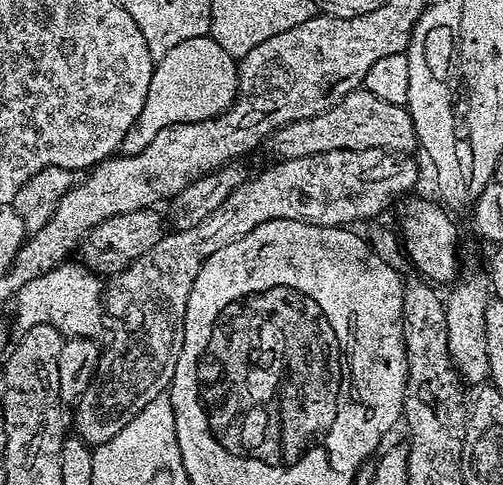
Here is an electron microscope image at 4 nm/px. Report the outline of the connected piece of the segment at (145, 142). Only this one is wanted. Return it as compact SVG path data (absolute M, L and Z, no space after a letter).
M206 35L178 43L156 60L155 70L149 79L149 95L145 95L145 107L141 107L141 115L135 125L125 131L125 139L121 139L119 144L119 153L128 157L145 151L145 147L153 143L157 131L170 125L208 121L211 117L218 117L231 106L238 88L236 58L230 57L215 42L214 37Z

